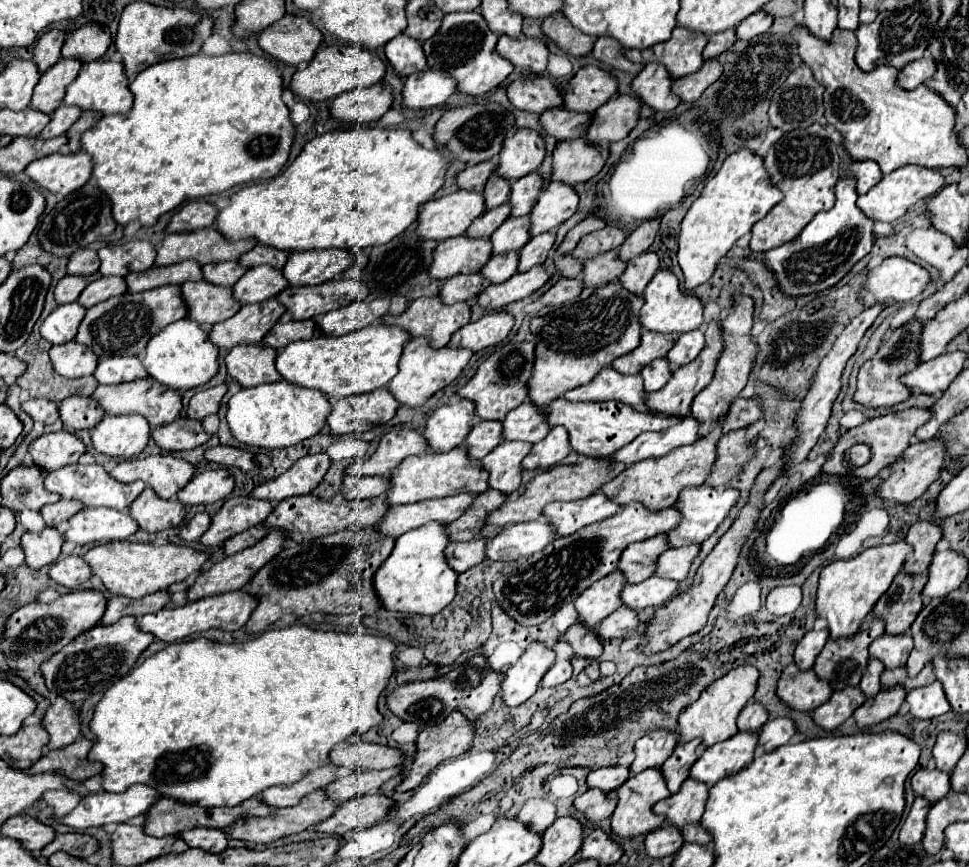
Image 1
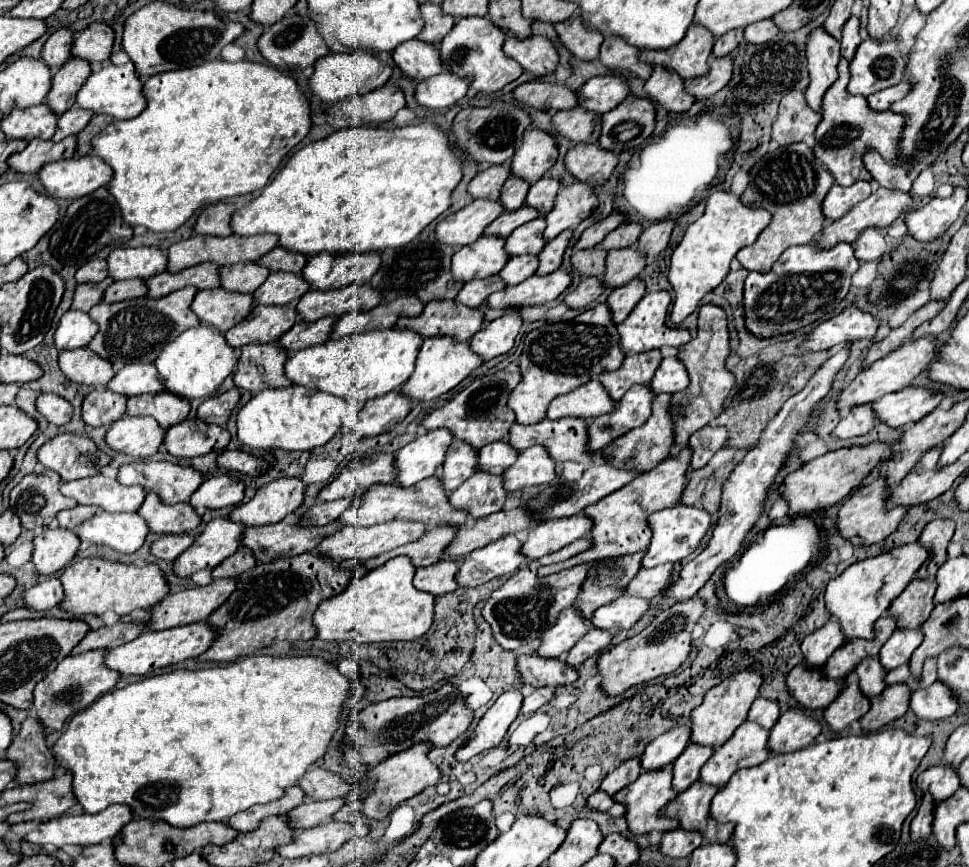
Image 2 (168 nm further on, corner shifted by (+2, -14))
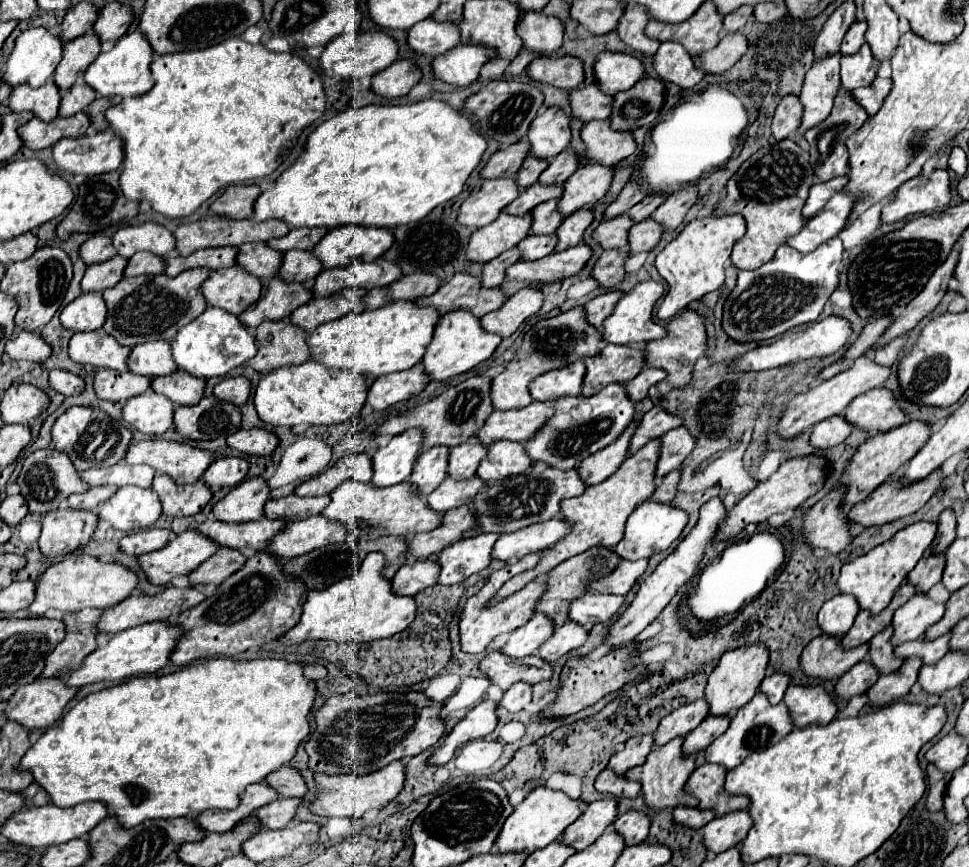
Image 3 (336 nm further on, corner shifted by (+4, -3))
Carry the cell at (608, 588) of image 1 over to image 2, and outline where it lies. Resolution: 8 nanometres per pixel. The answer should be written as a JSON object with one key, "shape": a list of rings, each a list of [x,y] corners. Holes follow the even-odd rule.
{"shape":[[[574,607],[560,611],[556,625],[552,625],[548,631],[542,633],[540,637],[540,647],[536,649],[534,655],[554,659],[566,653],[590,627],[590,623],[582,623],[582,617]]]}

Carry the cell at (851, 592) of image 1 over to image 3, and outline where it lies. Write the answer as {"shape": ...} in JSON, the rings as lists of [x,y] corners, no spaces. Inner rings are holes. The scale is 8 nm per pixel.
{"shape":[[[916,522],[902,528],[900,532],[896,532],[896,536],[892,536],[892,540],[886,540],[884,544],[872,548],[868,554],[844,564],[836,580],[838,590],[842,594],[852,594],[858,600],[860,610],[868,610],[870,616],[876,616],[890,604],[896,588],[904,582],[908,572],[922,558],[924,550],[932,544],[934,534],[936,534],[934,522]]]}

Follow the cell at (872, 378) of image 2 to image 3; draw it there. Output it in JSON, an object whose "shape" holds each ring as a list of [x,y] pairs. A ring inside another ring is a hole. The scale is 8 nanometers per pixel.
{"shape":[[[860,356],[848,370],[836,374],[834,378],[830,380],[824,380],[820,382],[818,386],[814,386],[812,390],[804,392],[804,394],[798,394],[796,398],[792,398],[788,402],[788,408],[786,412],[782,414],[780,422],[778,422],[778,432],[782,438],[794,438],[796,434],[800,434],[804,428],[808,428],[810,424],[816,424],[820,420],[826,420],[834,414],[842,414],[844,408],[860,394],[876,388],[876,386],[882,386],[888,376],[892,374],[892,366],[882,366],[882,364],[876,364],[870,356]]]}

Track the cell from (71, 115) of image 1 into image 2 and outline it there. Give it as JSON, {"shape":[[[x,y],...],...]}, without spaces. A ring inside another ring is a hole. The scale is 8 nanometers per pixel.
{"shape":[[[74,105],[72,109],[68,109],[66,113],[60,115],[58,129],[56,129],[56,135],[52,137],[52,141],[62,141],[68,135],[78,135],[88,125],[92,115],[94,115],[94,111]]]}

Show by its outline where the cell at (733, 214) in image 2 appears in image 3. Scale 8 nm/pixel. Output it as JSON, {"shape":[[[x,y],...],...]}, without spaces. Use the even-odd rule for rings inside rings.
{"shape":[[[712,212],[706,218],[696,218],[690,224],[686,224],[686,228],[672,242],[666,244],[666,248],[656,258],[656,268],[660,276],[668,282],[668,292],[662,298],[662,304],[658,306],[660,320],[676,316],[690,302],[702,298],[712,290],[718,290],[724,284],[724,264],[730,258],[734,242],[740,240],[744,232],[746,232],[744,216],[740,214],[718,216],[716,212]]]}

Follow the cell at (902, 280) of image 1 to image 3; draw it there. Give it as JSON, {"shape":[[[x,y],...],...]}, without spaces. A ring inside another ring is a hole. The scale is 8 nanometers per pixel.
{"shape":[[[828,316],[828,318],[808,326],[804,330],[786,332],[786,334],[778,336],[776,340],[772,340],[768,344],[760,344],[758,348],[740,356],[734,362],[734,368],[736,370],[766,370],[766,368],[778,368],[778,366],[784,366],[784,364],[792,364],[792,362],[798,362],[798,360],[808,360],[808,358],[814,358],[814,356],[826,356],[826,354],[840,350],[848,342],[850,336],[852,336],[850,320],[846,320],[842,316]]]}

